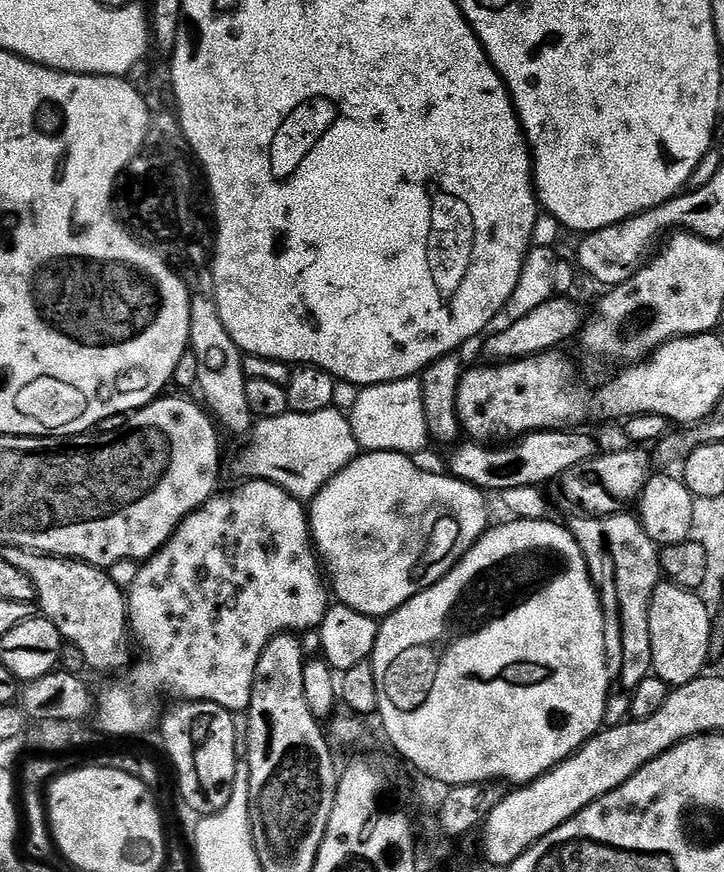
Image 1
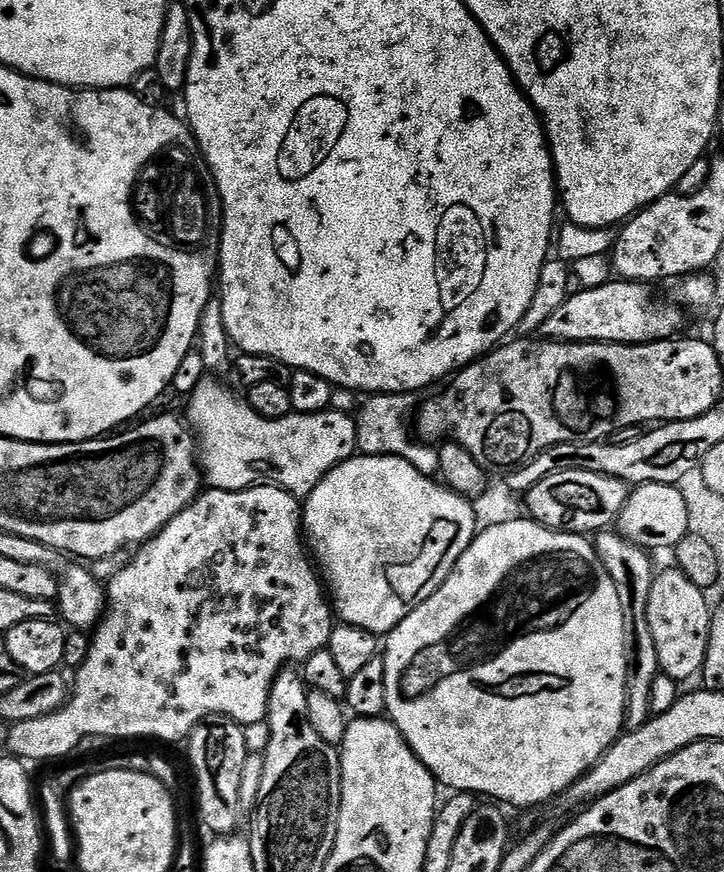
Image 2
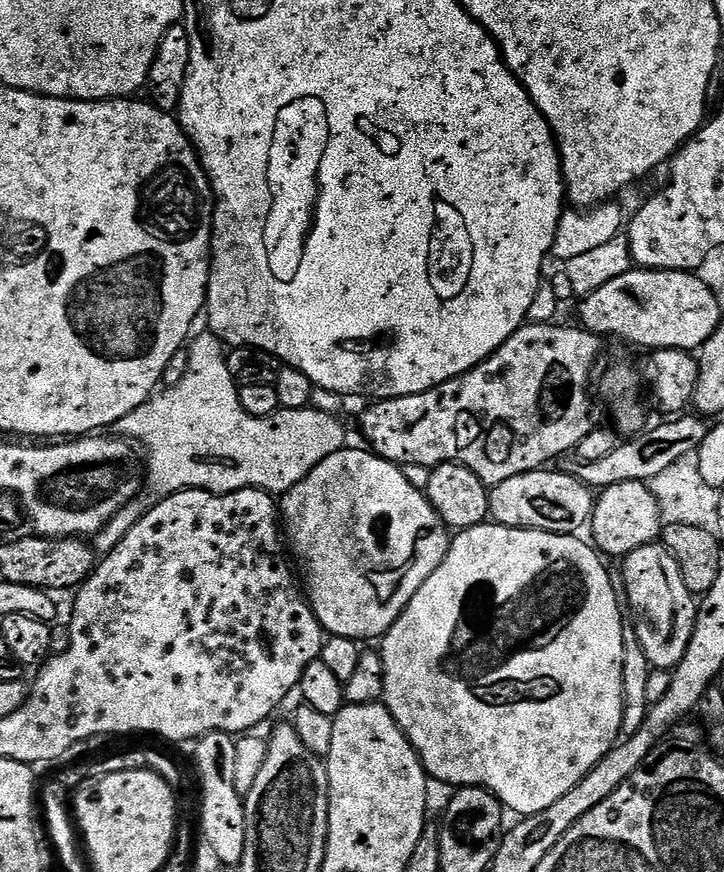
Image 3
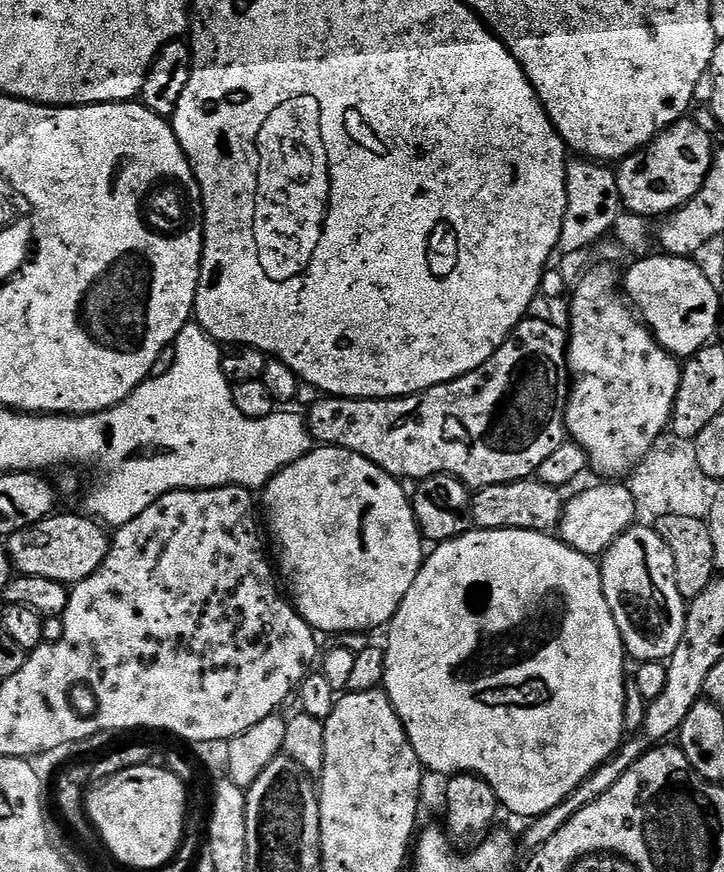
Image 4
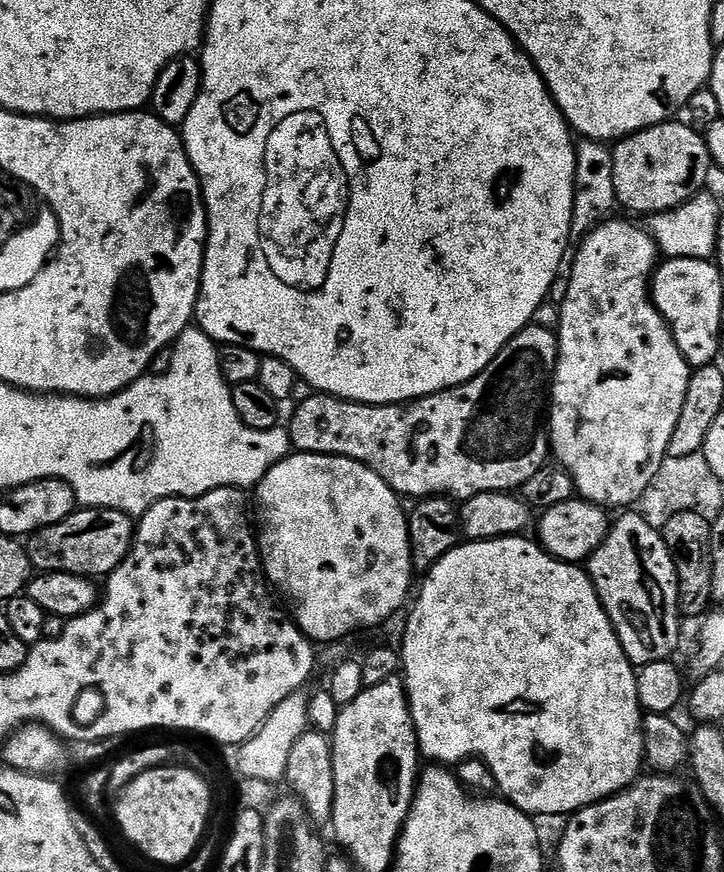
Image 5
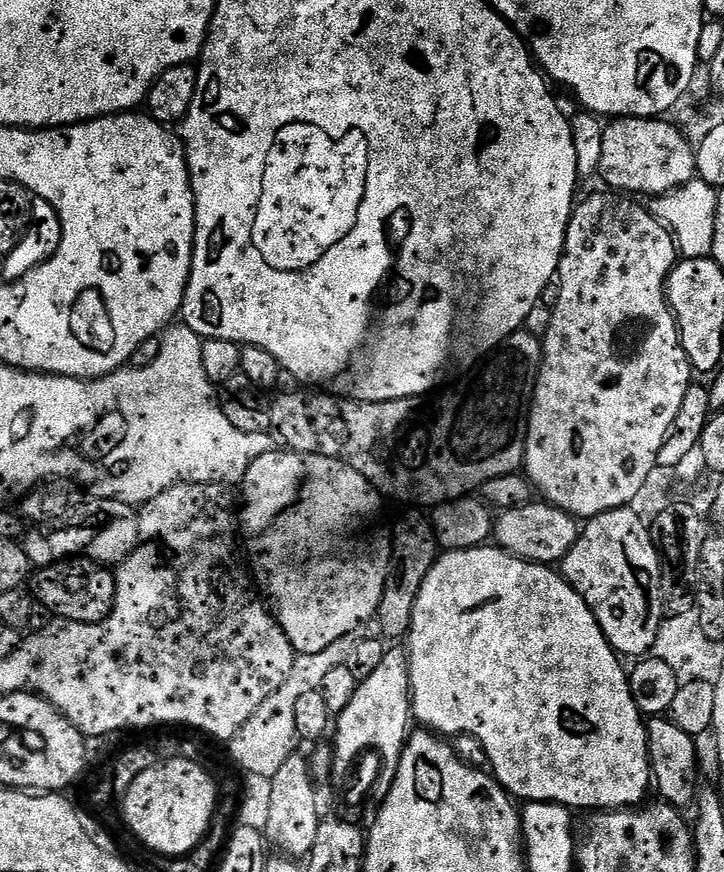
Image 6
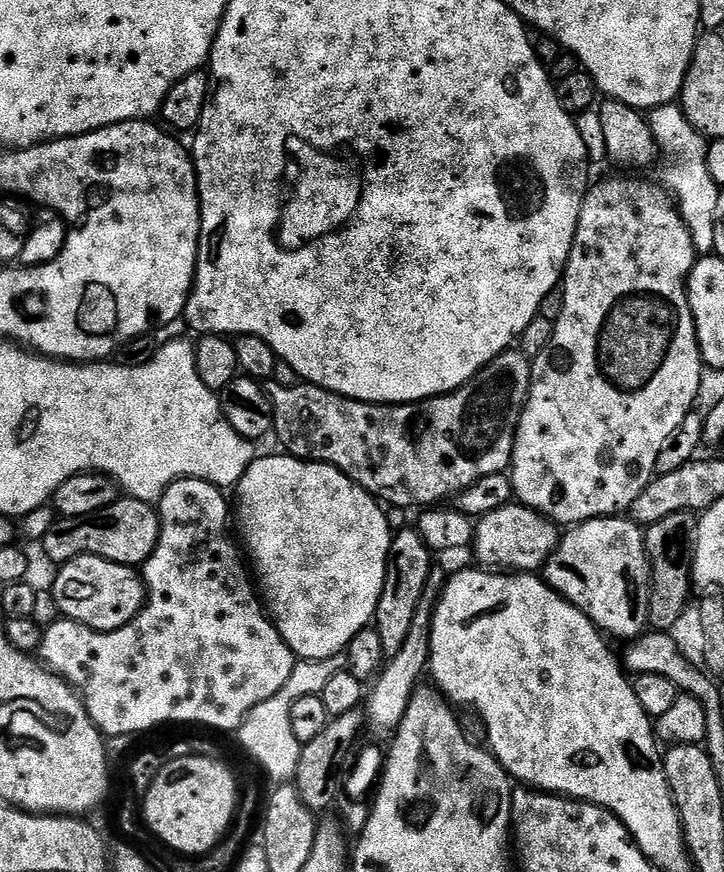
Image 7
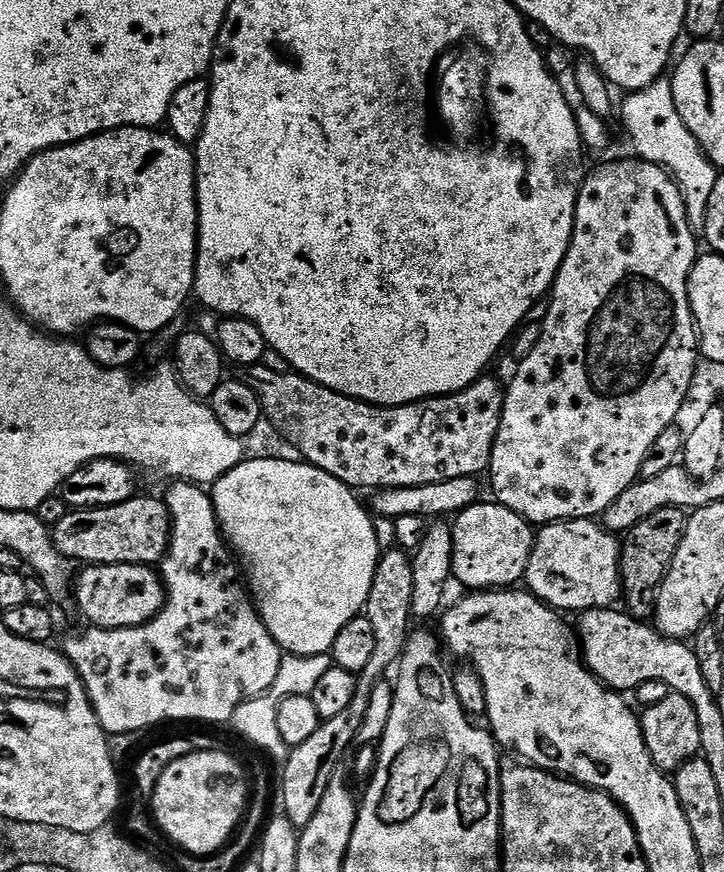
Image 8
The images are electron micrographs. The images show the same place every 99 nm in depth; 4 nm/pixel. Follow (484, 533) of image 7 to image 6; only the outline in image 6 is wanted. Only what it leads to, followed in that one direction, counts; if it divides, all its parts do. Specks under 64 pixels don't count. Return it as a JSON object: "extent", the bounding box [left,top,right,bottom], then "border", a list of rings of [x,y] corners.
{"extent":[494,502,580,565],"border":[[[533,502],[524,508],[510,508],[499,513],[495,521],[494,540],[512,556],[533,560],[536,564],[559,565],[580,536],[577,517],[547,502]]]}

